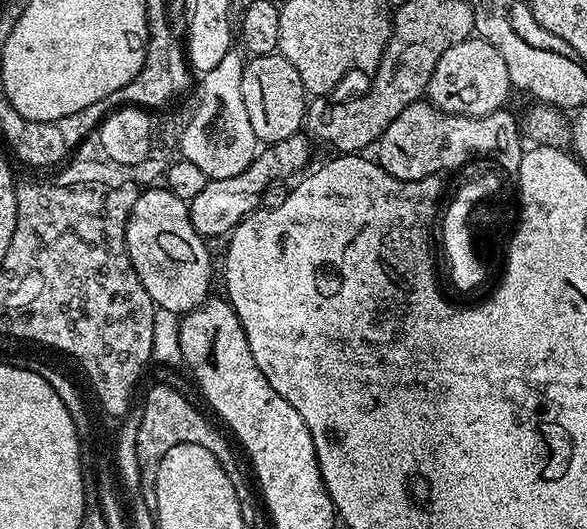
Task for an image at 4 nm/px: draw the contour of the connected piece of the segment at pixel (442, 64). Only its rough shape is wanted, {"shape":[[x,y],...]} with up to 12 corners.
{"shape":[[494,44],[442,52],[426,98],[447,114],[501,109],[512,89]]}

